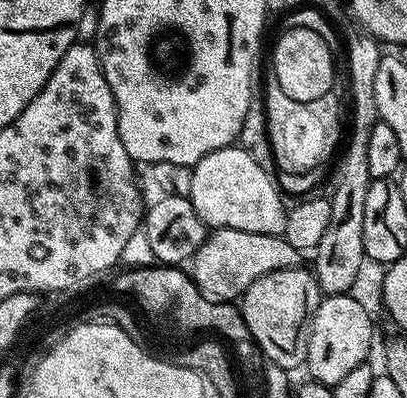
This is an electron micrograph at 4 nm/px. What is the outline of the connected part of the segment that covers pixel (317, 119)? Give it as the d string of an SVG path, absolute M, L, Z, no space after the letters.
M271 77L265 78L264 87L266 133L270 136L270 149L274 152L275 163L282 169L295 169L298 173L306 173L309 169L316 168L321 161L328 160L330 156L333 158L339 148L338 136L342 133L342 117L338 114L337 96L331 92L312 99L298 99L296 105L280 93L276 81Z

